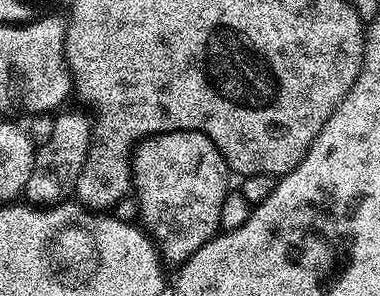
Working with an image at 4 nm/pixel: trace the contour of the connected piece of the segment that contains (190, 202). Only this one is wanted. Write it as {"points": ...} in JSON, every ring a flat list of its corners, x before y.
{"points":[[178,130,168,134,155,134,146,138,135,148,131,159,131,180,133,183,133,198,139,201,139,214,142,225,151,235,160,255,168,263,182,264,186,262,197,248,210,242,220,233,221,203,229,192,227,186,227,161,221,156,217,144,209,140,201,132,192,130]]}

